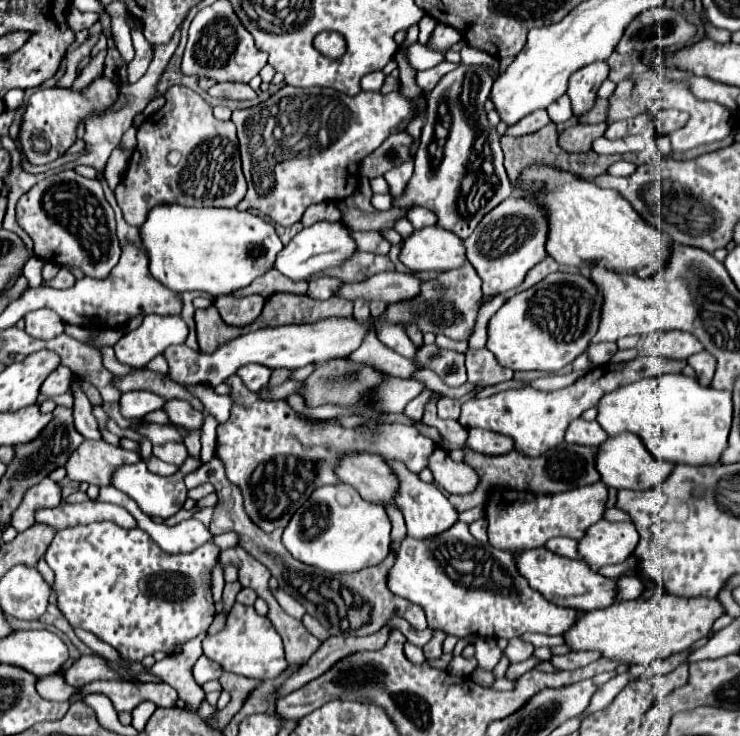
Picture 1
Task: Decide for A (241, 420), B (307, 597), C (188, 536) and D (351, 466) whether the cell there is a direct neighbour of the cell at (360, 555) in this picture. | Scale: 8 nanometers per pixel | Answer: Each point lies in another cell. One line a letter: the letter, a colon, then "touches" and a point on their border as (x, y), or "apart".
A: touches (308, 498)
B: touches (325, 569)
C: apart
D: touches (361, 495)

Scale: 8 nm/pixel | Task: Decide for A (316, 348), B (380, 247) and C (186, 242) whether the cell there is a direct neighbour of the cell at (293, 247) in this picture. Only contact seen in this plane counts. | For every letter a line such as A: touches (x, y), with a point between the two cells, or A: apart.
A: apart
B: touches (354, 241)
C: touches (276, 255)

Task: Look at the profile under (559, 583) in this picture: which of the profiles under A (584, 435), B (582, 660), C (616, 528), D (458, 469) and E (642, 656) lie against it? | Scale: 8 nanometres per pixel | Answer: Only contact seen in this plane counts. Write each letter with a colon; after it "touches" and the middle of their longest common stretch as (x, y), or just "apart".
A: apart
B: apart
C: touches (589, 565)
D: apart
E: touches (599, 608)

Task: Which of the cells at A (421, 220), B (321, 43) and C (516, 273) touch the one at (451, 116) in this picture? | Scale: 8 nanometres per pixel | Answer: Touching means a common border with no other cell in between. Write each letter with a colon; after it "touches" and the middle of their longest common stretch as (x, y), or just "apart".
A: touches (427, 208)
B: apart
C: touches (485, 215)

